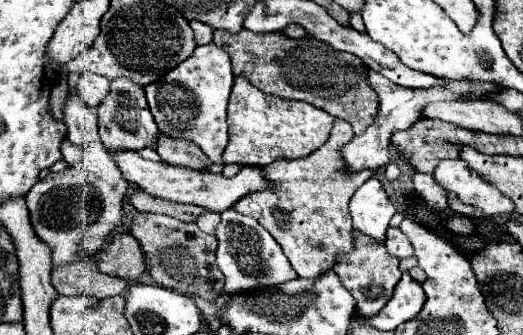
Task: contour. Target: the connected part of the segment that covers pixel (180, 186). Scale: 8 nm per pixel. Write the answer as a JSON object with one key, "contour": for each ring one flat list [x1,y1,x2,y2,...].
{"contour":[[115,150,113,160,115,160,117,168,121,170,123,178,127,182,135,184,139,190,143,190,151,196,157,196,157,198,171,200,171,202,197,204,197,206,203,206,211,212,229,210,245,194,265,190,269,186,263,178,261,170,255,168,255,166,245,166,245,168,241,168,241,172,237,176,223,178,221,174,213,174,213,172,199,172,199,170,191,170,191,168,169,166,169,164,163,164,163,162,151,162,151,160,141,158,139,152,135,152,135,150]]}

